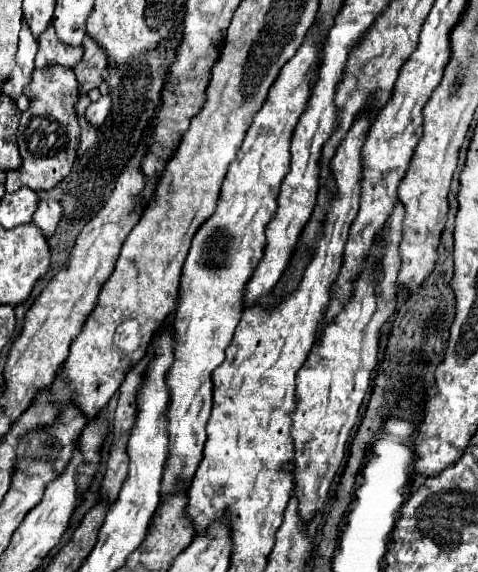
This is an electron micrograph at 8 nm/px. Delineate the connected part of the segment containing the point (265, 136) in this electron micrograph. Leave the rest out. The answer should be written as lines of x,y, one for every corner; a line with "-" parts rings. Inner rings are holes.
312,26
312,30
308,32
308,36
306,36
304,44
300,46
298,54
296,54
292,60
288,60
288,62
284,64
284,68
280,70
278,80
276,80
274,86
270,88
268,100
264,102
262,110
254,116
254,122
252,122
250,130
246,132
244,144
242,144
242,148
238,150
236,160
234,160
234,162
230,164
230,168
228,168
228,174
226,174
226,180
224,180
224,184
222,184
222,192
220,192
220,200
218,200
216,212
200,226
200,230
196,232
196,236
194,236
194,240
192,240
192,248
190,248
190,252
188,252
188,258
186,258
186,264
184,264
184,270
182,270
184,280
180,280
180,296
178,296
178,308
176,308
176,320
174,320
174,338
176,338
174,362
172,362
172,366
170,366
168,372
166,372
166,388
168,388
168,392
170,392
170,406
168,406
168,414
166,414
166,418
168,418
168,426
166,426
166,432
168,432
168,460
166,460
166,468
164,468
164,476
162,476
162,488
160,488
162,500
164,500
168,494
174,494
174,490
178,490
178,488
182,490
182,486
188,488
190,482
192,482
192,478
194,478
194,472
196,472
196,468
198,468
198,464
200,464
200,460
202,460
202,450
204,450
204,442
206,442
206,422
208,422
210,410
212,410
212,372
224,362
224,350
230,346
232,336
234,336
234,328
238,326
240,316
242,316
242,310
244,310
246,284
248,284
248,280
252,278
252,274
254,274
254,270
256,270
256,266
258,266
258,262
262,260
262,254
264,254
264,246
266,246
266,234
264,234
264,230
266,230
268,222
272,220
272,216
274,216
274,212
276,212
276,198
278,198
278,192
280,192
280,184
282,184
282,180
284,180
284,176
288,174
288,168
290,168
290,138
292,138
292,132
294,132
294,128
296,128
296,124
298,124
298,118
300,118
302,112
306,110
306,104
308,104
308,98
310,98
310,84
312,84
312,80
316,78
316,66
318,66
318,58
320,58
320,40
322,40
322,36
320,36
318,26

